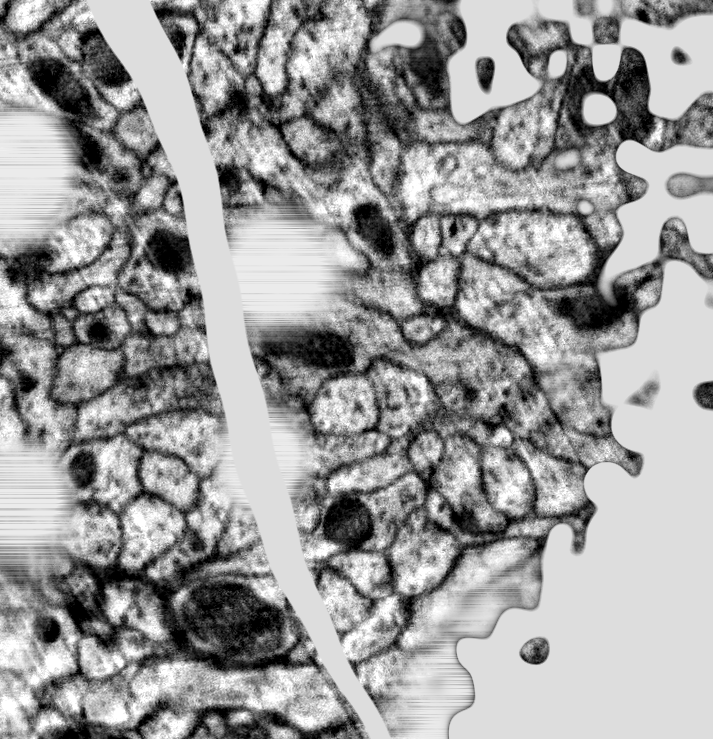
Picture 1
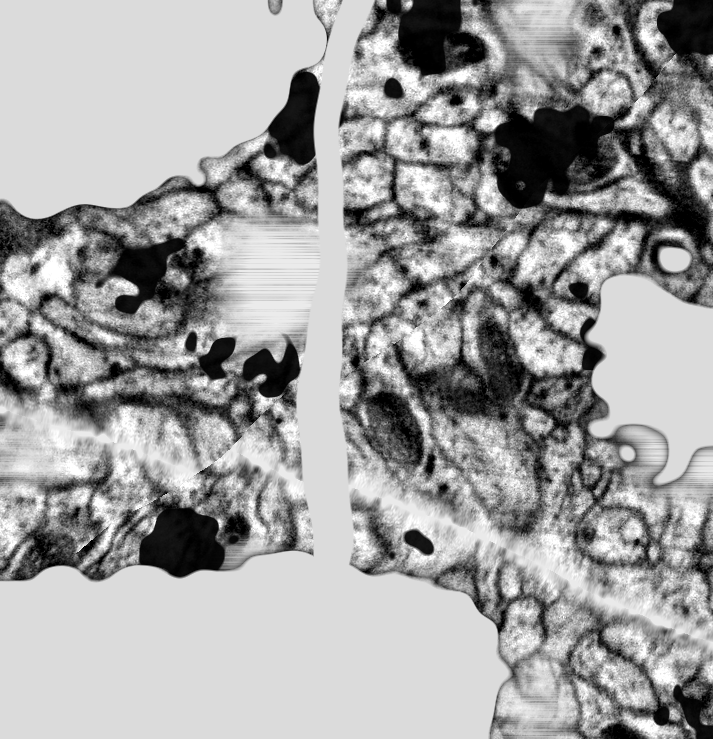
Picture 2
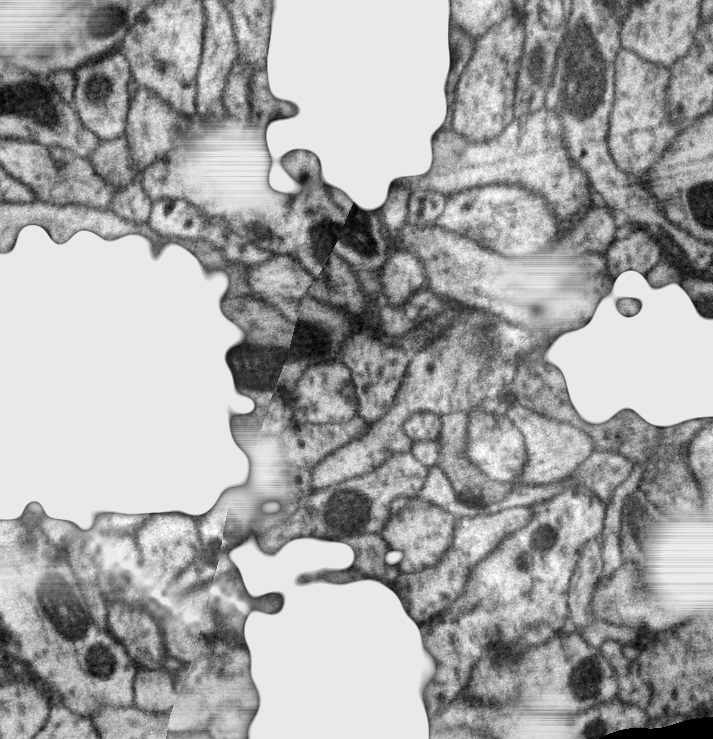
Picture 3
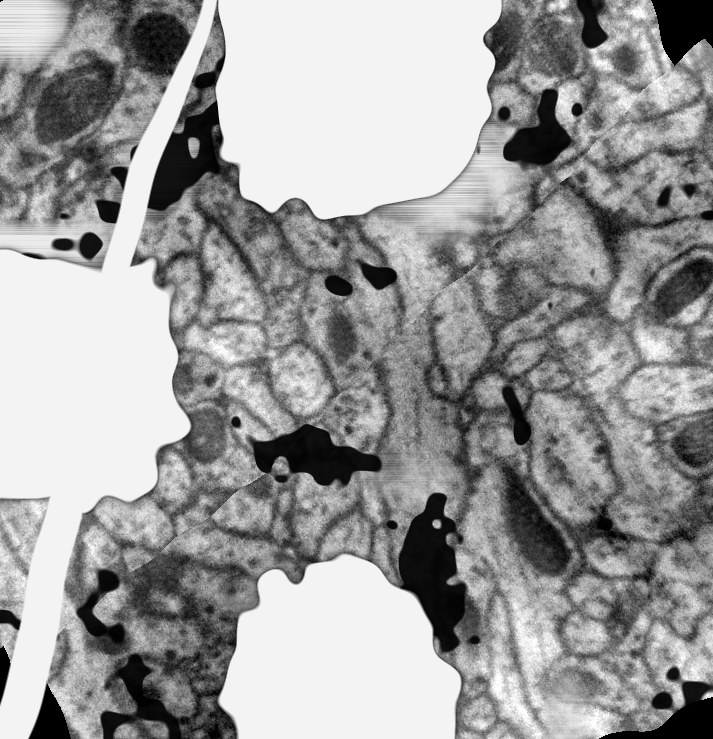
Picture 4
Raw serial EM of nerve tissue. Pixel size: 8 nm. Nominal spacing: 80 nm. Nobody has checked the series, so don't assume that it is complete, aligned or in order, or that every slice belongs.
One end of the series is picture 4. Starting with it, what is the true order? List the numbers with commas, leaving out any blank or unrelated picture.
4, 1, 3, 2

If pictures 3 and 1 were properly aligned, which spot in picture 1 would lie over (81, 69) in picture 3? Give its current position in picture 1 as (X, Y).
(99, 45)

